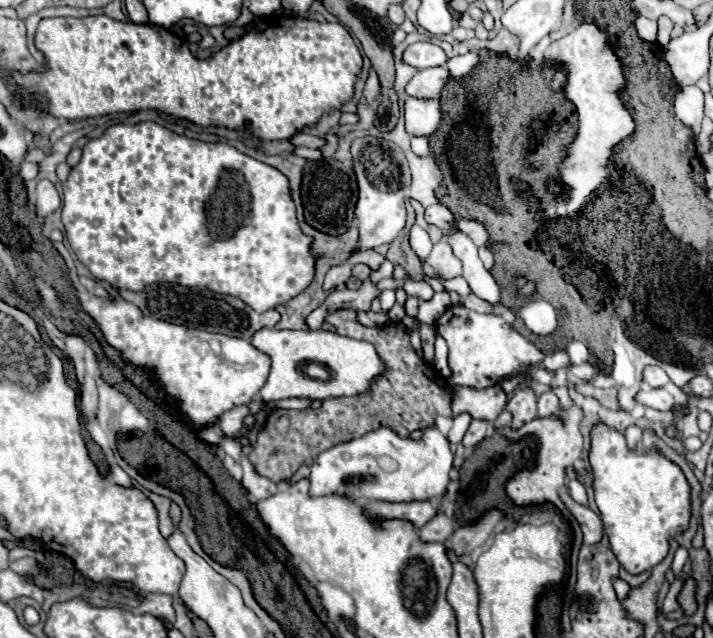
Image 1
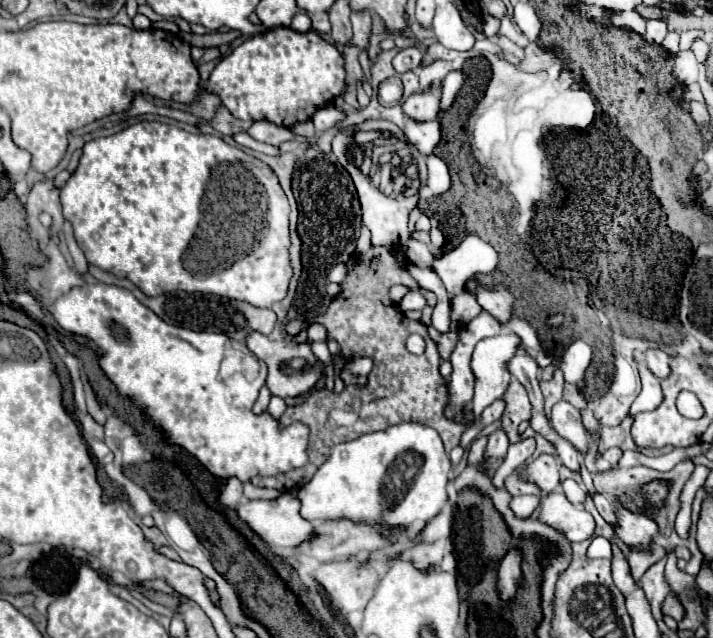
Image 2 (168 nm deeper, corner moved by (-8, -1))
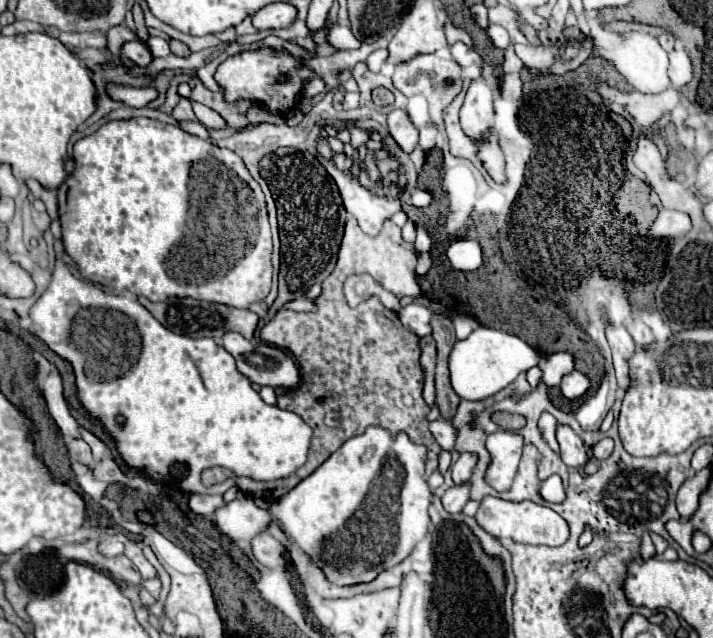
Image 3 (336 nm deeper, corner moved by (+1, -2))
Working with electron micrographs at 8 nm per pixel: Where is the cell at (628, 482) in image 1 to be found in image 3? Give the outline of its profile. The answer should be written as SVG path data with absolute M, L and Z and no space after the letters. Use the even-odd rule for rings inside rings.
M601 438L601 440L593 446L593 454L595 454L597 460L607 458L607 456L611 454L611 450L613 450L613 440L611 440L611 438Z

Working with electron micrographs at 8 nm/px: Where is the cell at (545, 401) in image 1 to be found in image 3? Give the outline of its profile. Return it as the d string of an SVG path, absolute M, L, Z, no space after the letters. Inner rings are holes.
M559 424L557 442L559 442L559 450L561 450L561 460L567 466L575 466L575 468L585 466L585 462L589 460L587 452L585 452L585 446L583 446L581 438L569 426Z

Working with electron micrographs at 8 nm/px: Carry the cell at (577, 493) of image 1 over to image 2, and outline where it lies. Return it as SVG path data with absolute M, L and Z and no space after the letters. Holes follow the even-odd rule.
M574 479L562 481L562 489L564 489L568 501L574 503L574 505L582 505L586 501L586 497L588 497L588 493L584 491L584 487L580 483L576 483Z

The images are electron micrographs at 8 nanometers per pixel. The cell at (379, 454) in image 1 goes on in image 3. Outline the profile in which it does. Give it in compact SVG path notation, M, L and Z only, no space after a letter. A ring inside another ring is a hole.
M369 426L361 436L347 440L279 502L273 502L269 512L275 522L287 530L291 540L311 558L311 562L323 570L329 582L339 586L369 584L383 570L403 562L427 534L433 496L425 476L425 454L425 446L413 444L403 432L393 438L385 428Z

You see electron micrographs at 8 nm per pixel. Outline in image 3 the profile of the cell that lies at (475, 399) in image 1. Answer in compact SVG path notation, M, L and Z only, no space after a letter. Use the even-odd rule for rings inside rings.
M469 484L453 486L441 496L441 504L449 514L459 514L467 500L469 500Z

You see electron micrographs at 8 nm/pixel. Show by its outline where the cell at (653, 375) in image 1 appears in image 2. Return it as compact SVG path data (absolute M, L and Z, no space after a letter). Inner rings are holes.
M660 349L646 351L646 365L658 379L668 377L668 373L670 373L670 357Z

